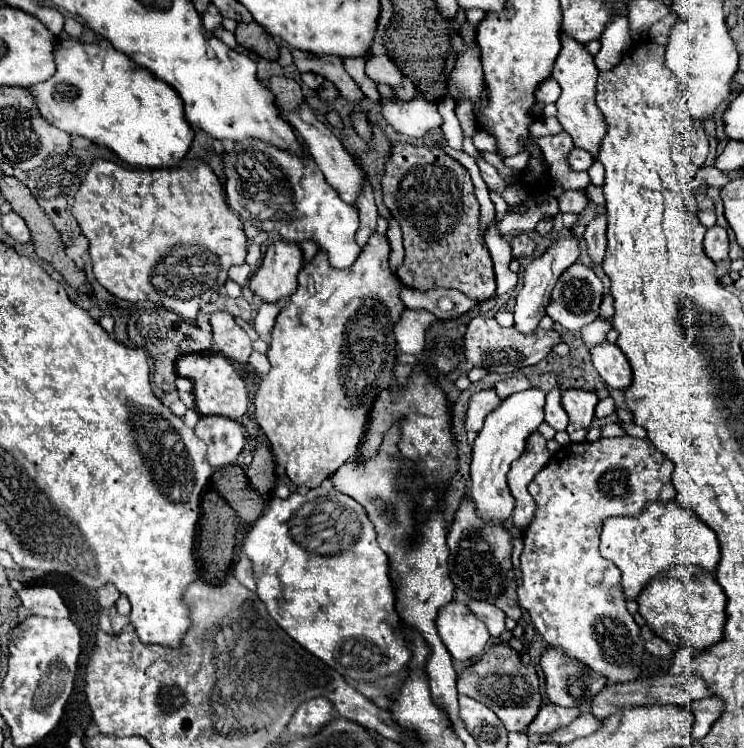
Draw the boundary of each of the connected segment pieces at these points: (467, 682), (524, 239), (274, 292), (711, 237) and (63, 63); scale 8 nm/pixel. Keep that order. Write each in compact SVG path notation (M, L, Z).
M508 644L490 646L476 664L466 668L458 678L458 692L486 704L508 732L524 732L542 706L540 680L534 664L524 664L520 654Z
M524 233L516 235L512 239L511 243L513 243L513 252L515 252L515 257L531 256L536 246L533 240Z
M270 242L266 248L266 254L262 258L260 270L250 278L250 290L262 298L262 302L280 302L282 298L288 298L296 290L296 276L302 268L302 250L290 242Z
M716 224L716 226L708 228L706 238L704 238L704 250L714 262L728 258L728 236L722 226Z
M58 38L54 58L56 74L32 86L34 100L50 124L114 150L130 166L180 166L192 146L194 130L186 120L182 98L170 84L132 62L104 38L90 44L76 38Z

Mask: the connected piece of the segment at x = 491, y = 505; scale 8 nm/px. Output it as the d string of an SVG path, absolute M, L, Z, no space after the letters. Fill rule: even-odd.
M530 388L516 392L500 402L500 406L486 418L484 428L478 432L472 448L472 464L470 464L470 498L476 502L476 510L482 518L506 524L512 518L514 498L506 484L506 474L510 464L520 458L526 448L526 438L538 430L544 420L544 398L546 392L540 388Z

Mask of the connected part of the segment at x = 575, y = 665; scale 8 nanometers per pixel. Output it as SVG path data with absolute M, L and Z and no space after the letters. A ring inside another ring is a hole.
M548 648L540 660L540 666L542 666L544 678L546 678L546 694L548 694L550 702L554 702L556 706L580 708L582 712L588 712L590 710L590 698L594 698L606 686L606 680L602 676L586 670L580 662L566 658L566 654L562 654L562 650Z

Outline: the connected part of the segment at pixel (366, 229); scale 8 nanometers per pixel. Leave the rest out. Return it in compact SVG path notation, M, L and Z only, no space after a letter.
M366 182L366 194L362 196L362 206L358 206L358 214L360 214L360 228L356 232L356 242L358 246L366 246L368 238L376 232L376 220L378 220L378 210L368 182Z

